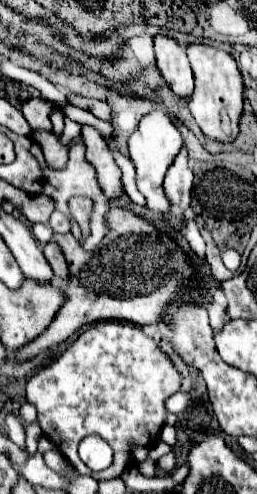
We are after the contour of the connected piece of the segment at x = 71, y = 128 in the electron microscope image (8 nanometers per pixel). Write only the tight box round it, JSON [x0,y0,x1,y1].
[60,118,82,146]

